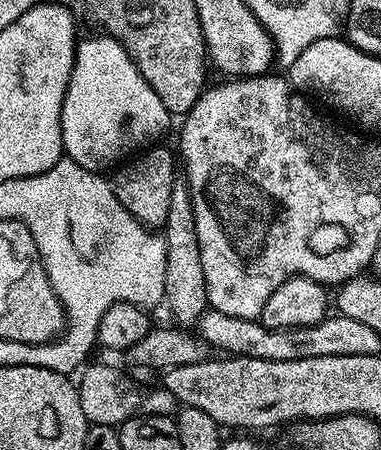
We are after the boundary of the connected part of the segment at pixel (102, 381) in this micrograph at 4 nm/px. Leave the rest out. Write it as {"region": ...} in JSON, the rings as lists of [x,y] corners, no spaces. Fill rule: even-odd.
{"region":[[[95,363],[89,366],[78,378],[77,388],[81,399],[82,411],[90,424],[114,425],[127,421],[142,412],[145,414],[161,414],[172,416],[179,407],[172,392],[157,385],[155,389],[145,389],[139,385],[125,370],[113,365]]]}

